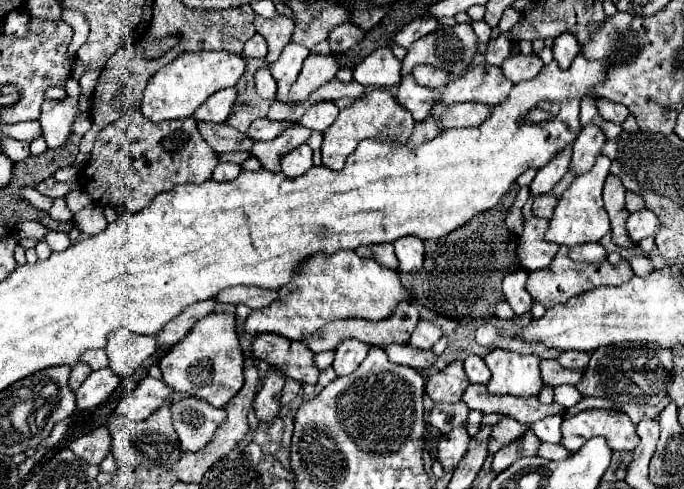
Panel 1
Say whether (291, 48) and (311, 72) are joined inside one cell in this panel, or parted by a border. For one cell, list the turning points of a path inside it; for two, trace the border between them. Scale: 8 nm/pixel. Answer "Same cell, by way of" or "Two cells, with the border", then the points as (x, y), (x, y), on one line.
Two cells, with the border (280, 100), (288, 96), (289, 90), (296, 82), (302, 70), (306, 57), (311, 53)

